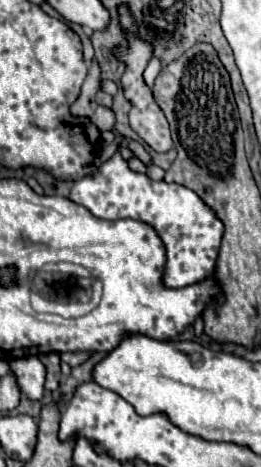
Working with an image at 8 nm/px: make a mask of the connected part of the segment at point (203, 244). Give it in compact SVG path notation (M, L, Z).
M115 152L95 174L73 180L69 198L85 206L97 218L133 218L149 224L165 244L167 262L163 268L163 286L183 288L213 276L223 224L215 210L211 210L193 190L181 184L167 184L165 180L155 182L147 174L133 172L121 154Z

